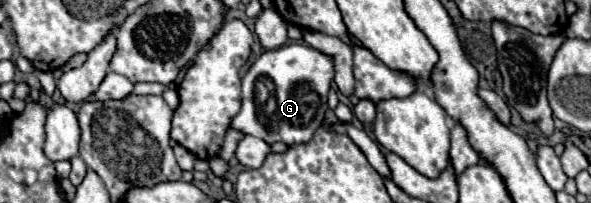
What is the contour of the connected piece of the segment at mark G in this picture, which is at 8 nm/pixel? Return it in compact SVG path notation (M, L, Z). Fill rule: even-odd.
M290 44L266 50L242 78L242 110L234 116L230 128L256 136L268 144L304 144L324 120L332 78L334 66L330 56L316 48Z

